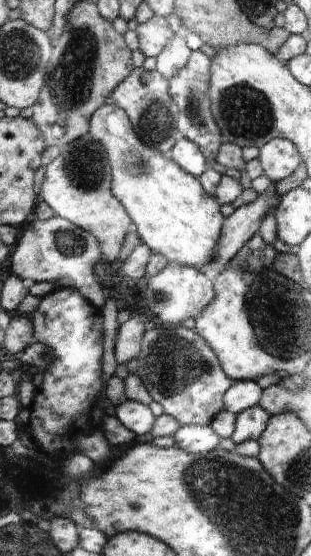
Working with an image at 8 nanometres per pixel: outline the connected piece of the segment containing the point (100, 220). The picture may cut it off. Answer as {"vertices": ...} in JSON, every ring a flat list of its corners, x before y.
{"vertices":[[90,133,61,149,61,153,47,166,42,197,56,211,57,216,70,219,83,229,97,235,103,244,104,261,111,264,119,259,134,220,122,200,114,192,114,169,107,148]]}

